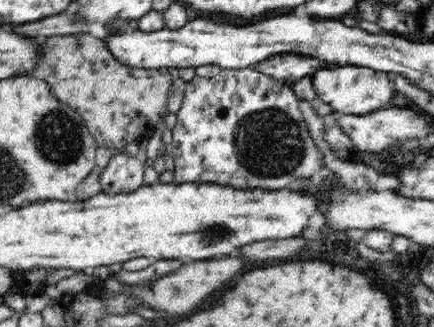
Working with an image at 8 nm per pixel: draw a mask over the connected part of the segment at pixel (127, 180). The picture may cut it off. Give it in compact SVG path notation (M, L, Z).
M116 151L107 165L98 172L101 193L121 194L137 190L143 185L146 165L135 156Z

